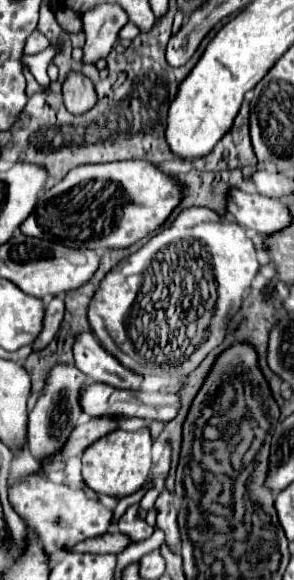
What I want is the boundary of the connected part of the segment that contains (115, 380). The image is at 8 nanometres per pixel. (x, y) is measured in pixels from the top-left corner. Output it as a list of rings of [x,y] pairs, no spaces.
[[[83,331],[73,341],[75,367],[89,375],[97,383],[105,383],[119,389],[139,389],[143,377],[125,369],[113,355],[109,355],[93,337],[91,331]]]

